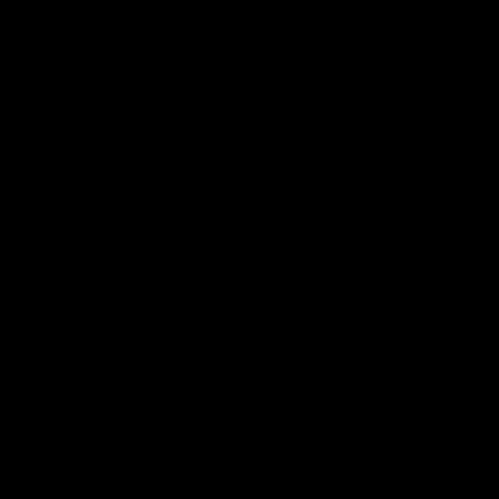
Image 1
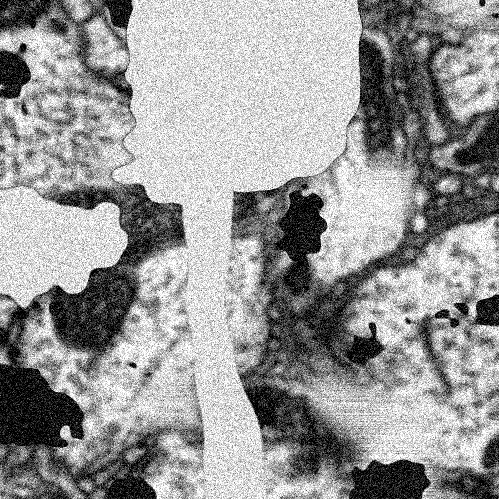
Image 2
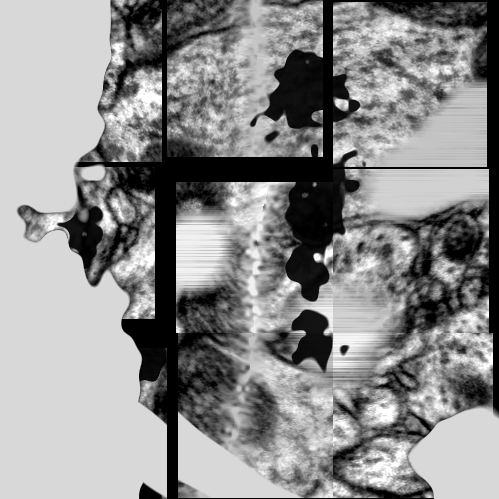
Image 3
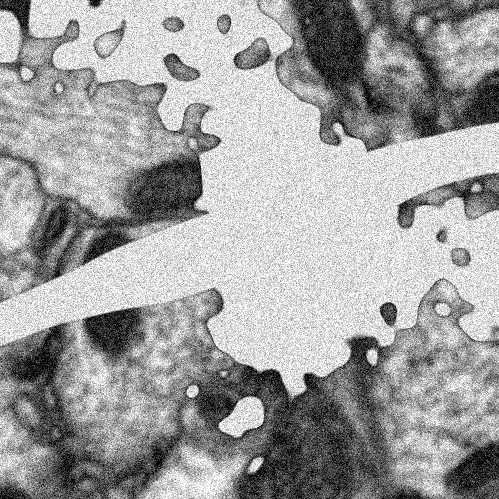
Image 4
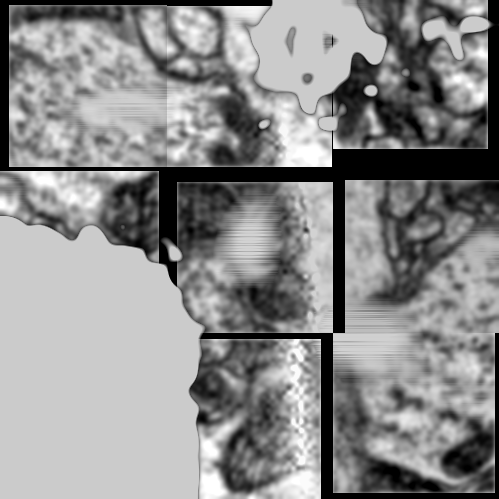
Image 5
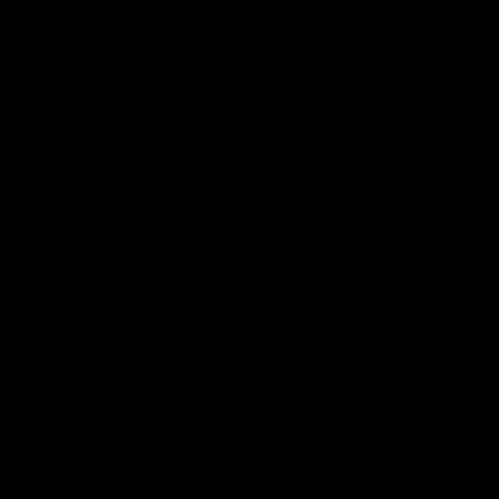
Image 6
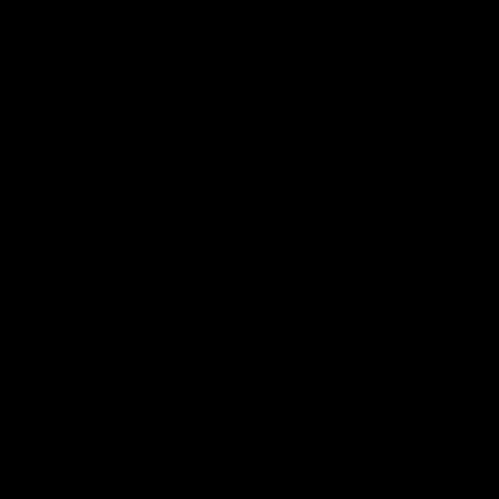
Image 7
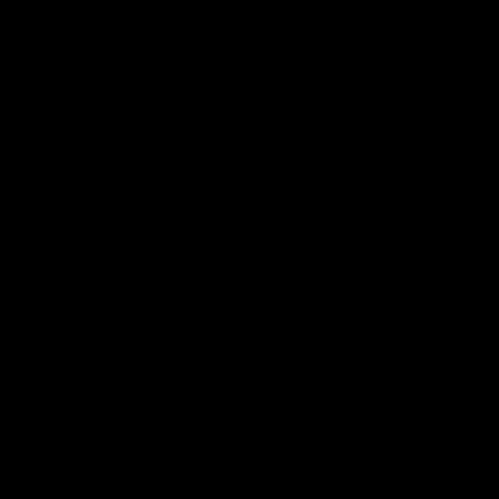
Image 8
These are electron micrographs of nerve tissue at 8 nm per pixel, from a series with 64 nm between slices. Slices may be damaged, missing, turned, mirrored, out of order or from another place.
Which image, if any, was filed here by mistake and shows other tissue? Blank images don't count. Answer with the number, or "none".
none

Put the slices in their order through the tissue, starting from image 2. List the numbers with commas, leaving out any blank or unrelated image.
2, 5, 4, 3

